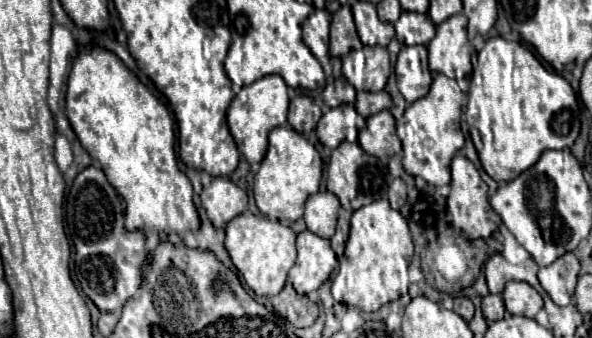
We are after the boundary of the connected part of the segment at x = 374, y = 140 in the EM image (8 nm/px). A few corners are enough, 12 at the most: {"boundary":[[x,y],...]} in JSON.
{"boundary":[[392,113],[366,119],[360,147],[374,157],[402,151]]}

